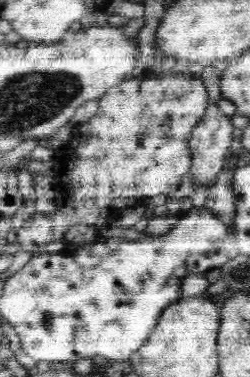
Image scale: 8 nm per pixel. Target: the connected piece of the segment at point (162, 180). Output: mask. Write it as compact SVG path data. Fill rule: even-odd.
M189 70L183 74L162 71L159 75L148 71L138 77L131 75L98 101L96 114L73 127L68 145L62 151L55 151L52 159L55 193L65 194L60 189L74 185L74 207L66 204L53 214L32 215L17 231L22 250L37 252L44 243L61 241L64 231L74 223L104 223L116 199L168 194L172 187L178 187L184 173L190 173L190 137L210 103L201 77Z

